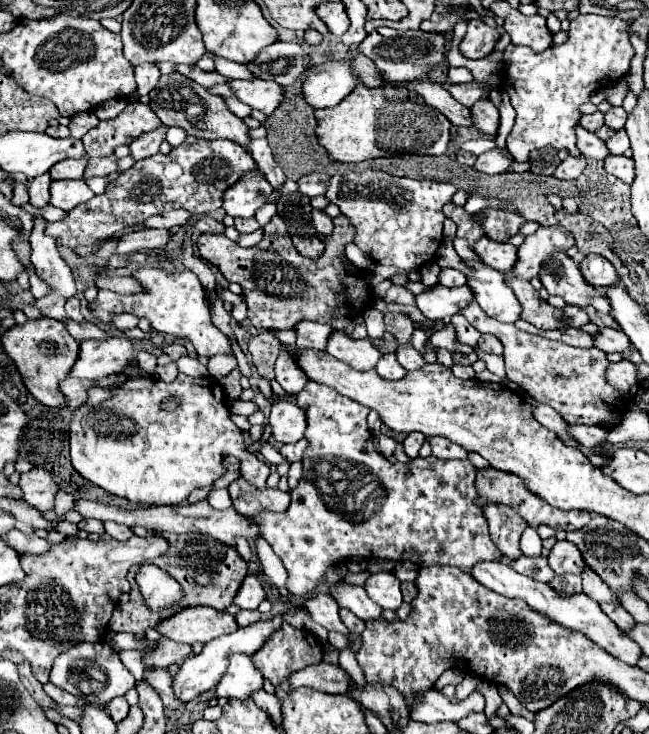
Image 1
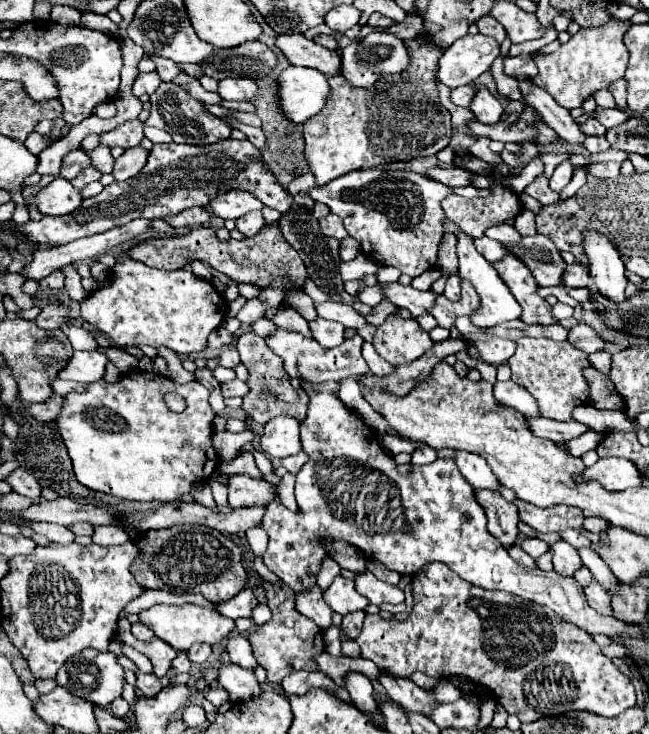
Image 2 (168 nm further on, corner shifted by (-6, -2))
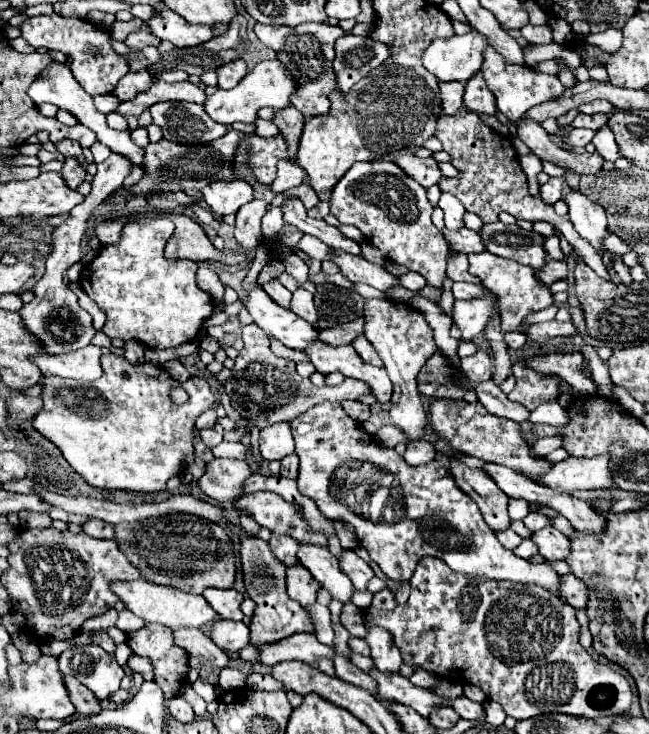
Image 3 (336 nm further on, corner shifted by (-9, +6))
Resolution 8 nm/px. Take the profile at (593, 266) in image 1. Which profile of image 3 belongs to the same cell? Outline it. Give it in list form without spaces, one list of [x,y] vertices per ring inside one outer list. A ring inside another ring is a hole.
[[[549,259],[547,265],[541,271],[535,271],[535,273],[545,285],[551,285],[551,283],[555,283],[559,279],[567,279],[567,261],[565,259],[561,259],[561,261]]]

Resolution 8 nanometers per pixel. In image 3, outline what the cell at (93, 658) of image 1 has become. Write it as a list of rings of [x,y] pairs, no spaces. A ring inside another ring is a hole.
[[[81,645],[67,649],[57,661],[59,669],[65,675],[79,679],[95,693],[95,697],[99,697],[99,701],[115,693],[125,675],[117,659],[97,645]]]

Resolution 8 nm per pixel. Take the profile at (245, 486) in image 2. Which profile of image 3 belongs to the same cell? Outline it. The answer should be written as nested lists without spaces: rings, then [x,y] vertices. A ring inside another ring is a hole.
[[[213,459],[207,465],[205,475],[199,479],[199,487],[211,499],[219,503],[231,503],[243,495],[243,485],[251,475],[253,469],[245,461]]]

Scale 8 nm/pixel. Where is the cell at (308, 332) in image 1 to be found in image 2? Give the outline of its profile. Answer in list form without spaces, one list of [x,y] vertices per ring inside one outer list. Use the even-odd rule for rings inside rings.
[[[272,307],[264,313],[264,317],[268,321],[272,321],[276,327],[286,329],[286,331],[296,331],[302,333],[304,337],[312,337],[310,329],[308,329],[308,321],[294,309],[280,309],[280,307]]]

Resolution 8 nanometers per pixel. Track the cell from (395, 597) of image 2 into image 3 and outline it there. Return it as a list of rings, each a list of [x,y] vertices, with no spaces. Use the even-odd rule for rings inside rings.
[[[343,551],[339,567],[343,569],[343,573],[347,573],[351,577],[357,591],[367,591],[369,579],[375,577],[373,569],[361,557],[357,557],[355,551]]]

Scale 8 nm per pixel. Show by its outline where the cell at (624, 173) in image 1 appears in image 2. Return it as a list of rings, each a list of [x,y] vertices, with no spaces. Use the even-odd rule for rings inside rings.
[[[590,163],[586,165],[586,171],[598,179],[610,179],[620,175],[620,163]]]

